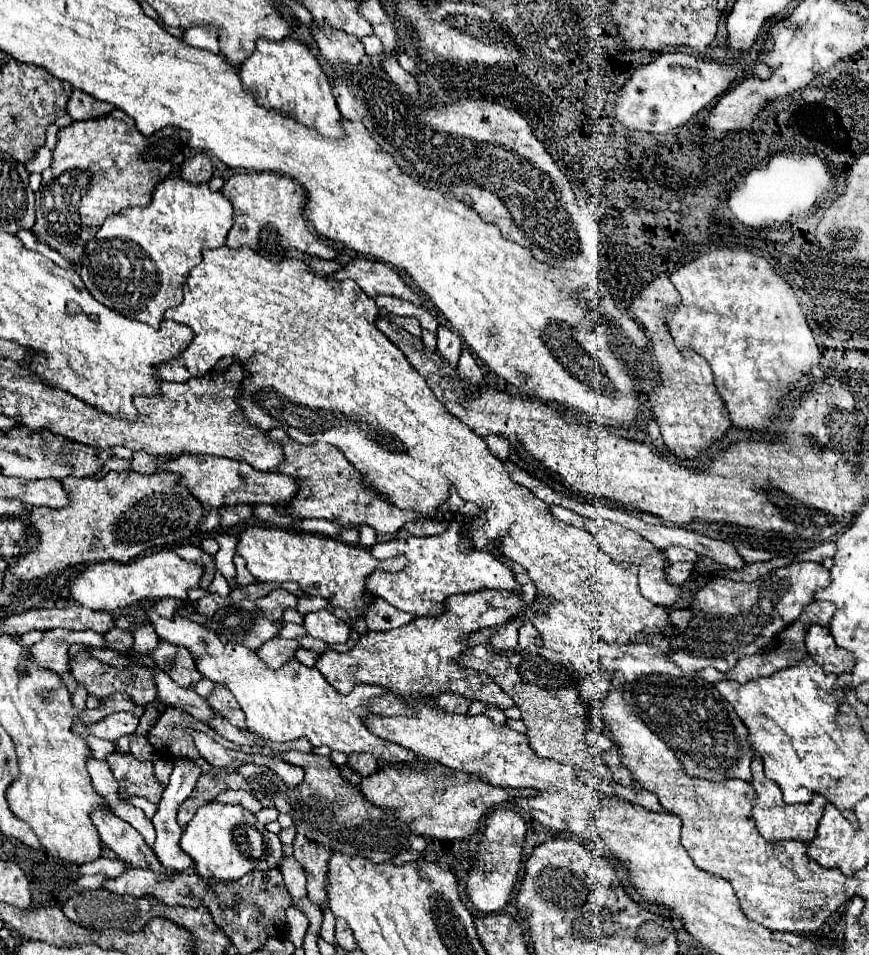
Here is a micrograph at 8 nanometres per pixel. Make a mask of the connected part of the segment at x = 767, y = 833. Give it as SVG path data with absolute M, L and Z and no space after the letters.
M754 756L752 760L752 786L756 790L756 798L754 798L754 820L758 824L760 834L770 840L770 842L778 842L778 840L800 840L800 842L812 842L816 838L816 828L818 822L822 818L824 806L826 806L826 798L822 794L816 794L812 802L808 804L794 804L794 806L786 806L780 798L780 790L774 784L774 781L769 780L764 776L764 766L760 762L760 756Z

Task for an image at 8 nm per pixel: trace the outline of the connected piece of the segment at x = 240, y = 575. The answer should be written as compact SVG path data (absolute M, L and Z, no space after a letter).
M234 556L234 564L236 564L236 582L240 586L246 586L246 584L254 584L256 580L252 578L252 574L248 574L246 566L244 566L244 560L240 556Z

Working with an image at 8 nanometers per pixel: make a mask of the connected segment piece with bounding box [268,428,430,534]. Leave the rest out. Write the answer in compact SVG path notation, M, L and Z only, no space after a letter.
M274 428L268 432L272 440L280 440L284 446L284 462L280 464L278 472L294 476L302 482L302 490L296 496L296 500L290 504L290 514L298 518L326 518L340 524L368 524L374 526L380 534L396 532L408 522L416 522L420 518L430 518L420 512L402 510L398 506L392 506L376 490L372 490L368 484L364 484L364 476L336 450L336 446L328 446L322 442L316 444L300 444L294 438L288 438L288 434L282 428Z

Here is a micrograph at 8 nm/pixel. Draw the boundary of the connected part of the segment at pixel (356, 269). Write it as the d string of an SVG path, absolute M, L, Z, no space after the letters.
M356 258L348 266L338 270L334 274L334 278L338 278L338 280L352 278L370 298L374 298L378 294L388 294L388 296L408 300L414 306L422 306L422 298L414 292L414 288L404 282L404 278L398 274L398 270L394 270L390 264L384 264L384 262Z

